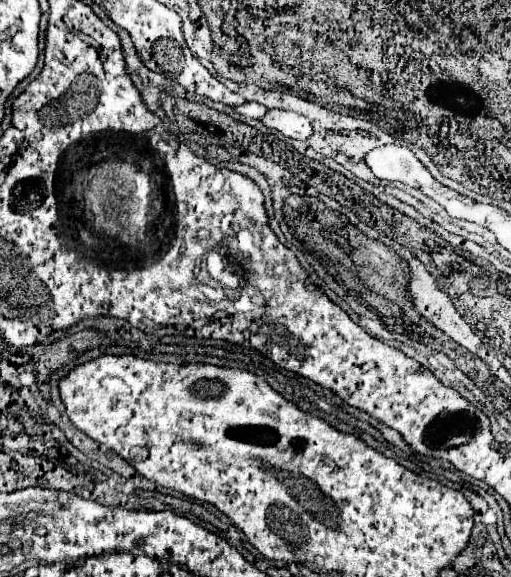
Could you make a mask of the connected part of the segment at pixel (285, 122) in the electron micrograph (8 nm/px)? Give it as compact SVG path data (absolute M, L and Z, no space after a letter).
M270 109L264 117L262 123L270 129L280 131L288 139L298 139L298 141L308 141L312 131L310 121L304 115L292 113L292 111L280 111L280 109Z

